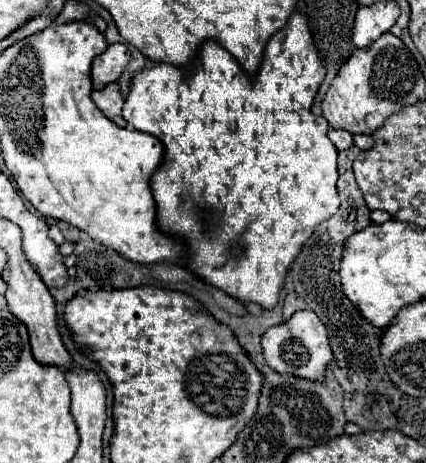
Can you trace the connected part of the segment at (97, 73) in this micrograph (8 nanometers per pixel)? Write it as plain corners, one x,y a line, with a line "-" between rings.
123,43
109,45
105,53
101,53
99,57
93,59
93,71
91,71
93,87
103,89
105,85
115,83
123,75
129,59
131,59
131,55
129,55
127,45
123,45

